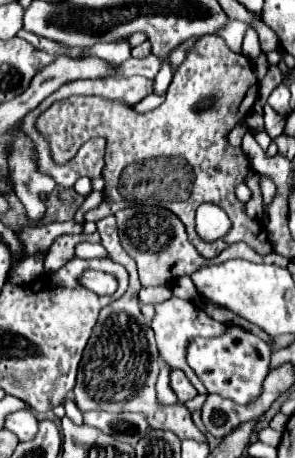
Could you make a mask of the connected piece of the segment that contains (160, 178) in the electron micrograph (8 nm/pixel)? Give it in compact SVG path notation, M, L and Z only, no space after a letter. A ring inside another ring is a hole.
M207 35L205 39L199 39L199 43L187 53L185 61L175 69L173 81L167 89L167 97L157 109L153 109L145 115L139 115L131 107L127 107L119 101L111 103L111 101L105 101L101 97L69 97L69 99L53 103L47 111L43 111L37 117L35 127L47 139L49 149L51 149L51 157L58 164L65 164L72 159L80 146L91 137L102 136L106 138L105 169L103 169L105 199L97 209L91 209L83 215L85 221L99 221L107 215L113 215L119 209L135 205L135 201L137 203L149 203L149 205L161 205L161 207L173 211L185 223L191 243L195 245L195 249L203 257L207 257L207 249L211 251L209 255L219 255L225 247L239 243L239 241L253 247L259 255L267 255L267 253L273 253L273 247L267 239L267 229L265 229L263 221L247 217L245 205L235 195L235 187L239 183L243 183L245 175L249 173L249 159L241 147L233 147L227 141L229 131L241 119L245 119L245 115L253 107L255 99L257 99L257 77L253 73L251 59L241 55L241 53L231 51L221 37ZM207 99L209 99L209 105L201 111L195 111L195 105L199 105ZM201 203L215 203L217 207L221 207L229 215L231 229L227 235L219 237L217 241L205 241L197 235L195 211Z

